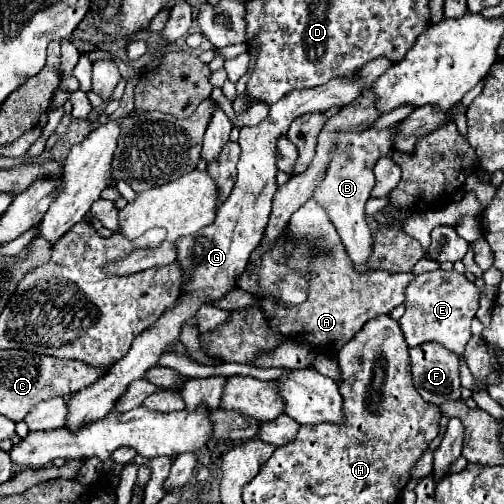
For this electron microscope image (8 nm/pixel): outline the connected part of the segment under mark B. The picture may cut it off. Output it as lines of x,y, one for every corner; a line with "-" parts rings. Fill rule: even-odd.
391,124
389,128
383,128
383,130
369,128
363,132
337,130
335,132
335,150
333,150
327,174
319,182
319,188
315,188
315,192
313,192
313,198
325,208
329,220
337,228
347,252
349,252
349,258
353,260
357,270
367,270
365,262
371,254
371,244
373,244
373,234
365,222
365,202
369,200
371,188
375,184
373,166
383,156
391,154
397,134
399,134
399,124

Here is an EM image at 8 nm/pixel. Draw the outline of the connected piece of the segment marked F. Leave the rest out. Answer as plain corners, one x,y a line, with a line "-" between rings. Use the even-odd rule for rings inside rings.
425,344
409,348
409,358
413,384
423,400
439,406
447,400
461,398
459,358
453,352
447,352
435,344

